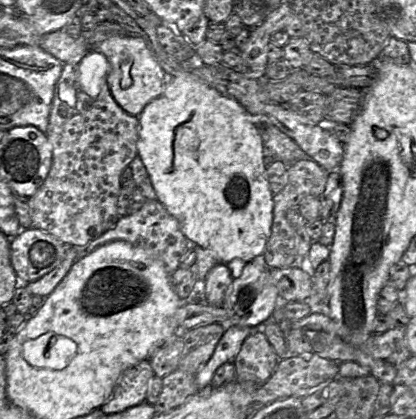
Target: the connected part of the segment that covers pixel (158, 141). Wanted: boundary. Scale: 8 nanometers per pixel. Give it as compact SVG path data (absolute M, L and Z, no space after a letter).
M179 71L173 77L170 77L170 80L168 80L166 74L166 84L163 93L149 102L138 116L137 155L141 158L149 174L157 200L177 220L181 231L192 245L198 245L214 252L219 263L225 264L228 264L233 259L241 259L248 263L254 258L263 255L271 235L274 195L270 190L266 177L263 140L258 129L251 122L251 116L236 99L222 94L188 71Z

